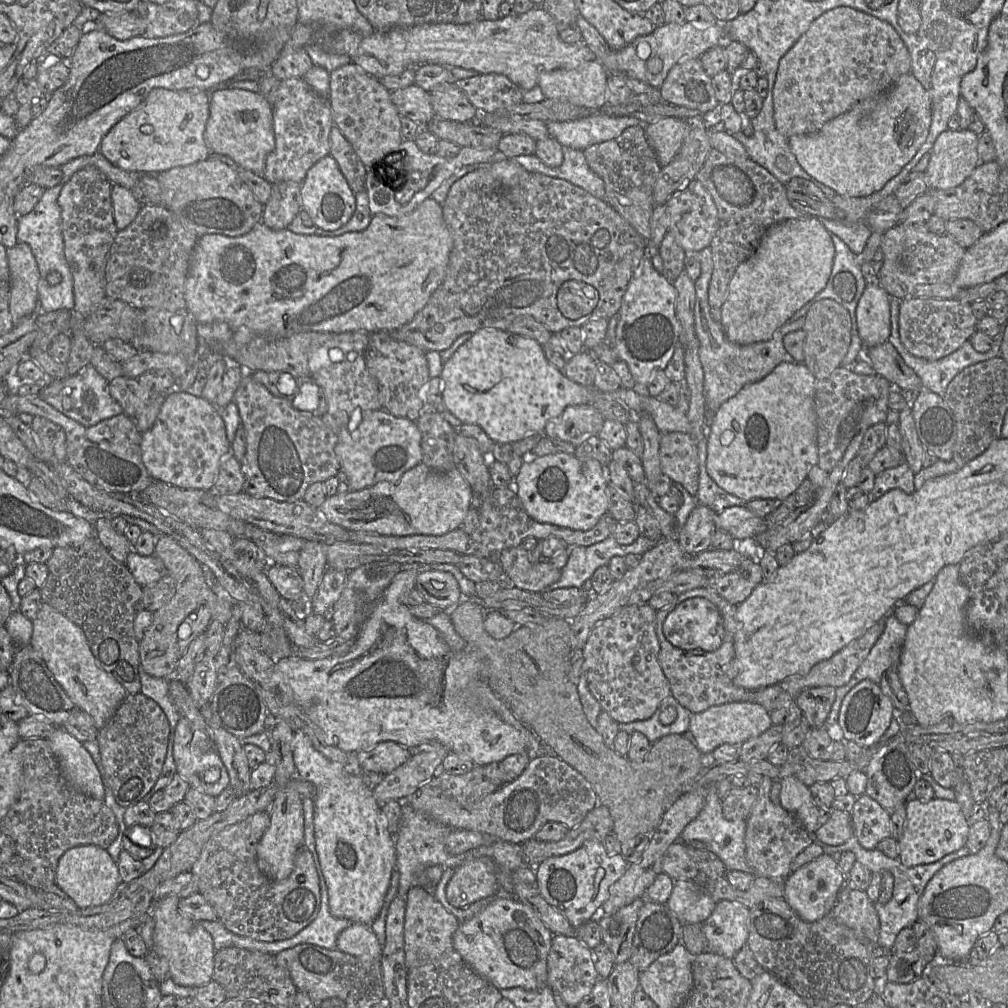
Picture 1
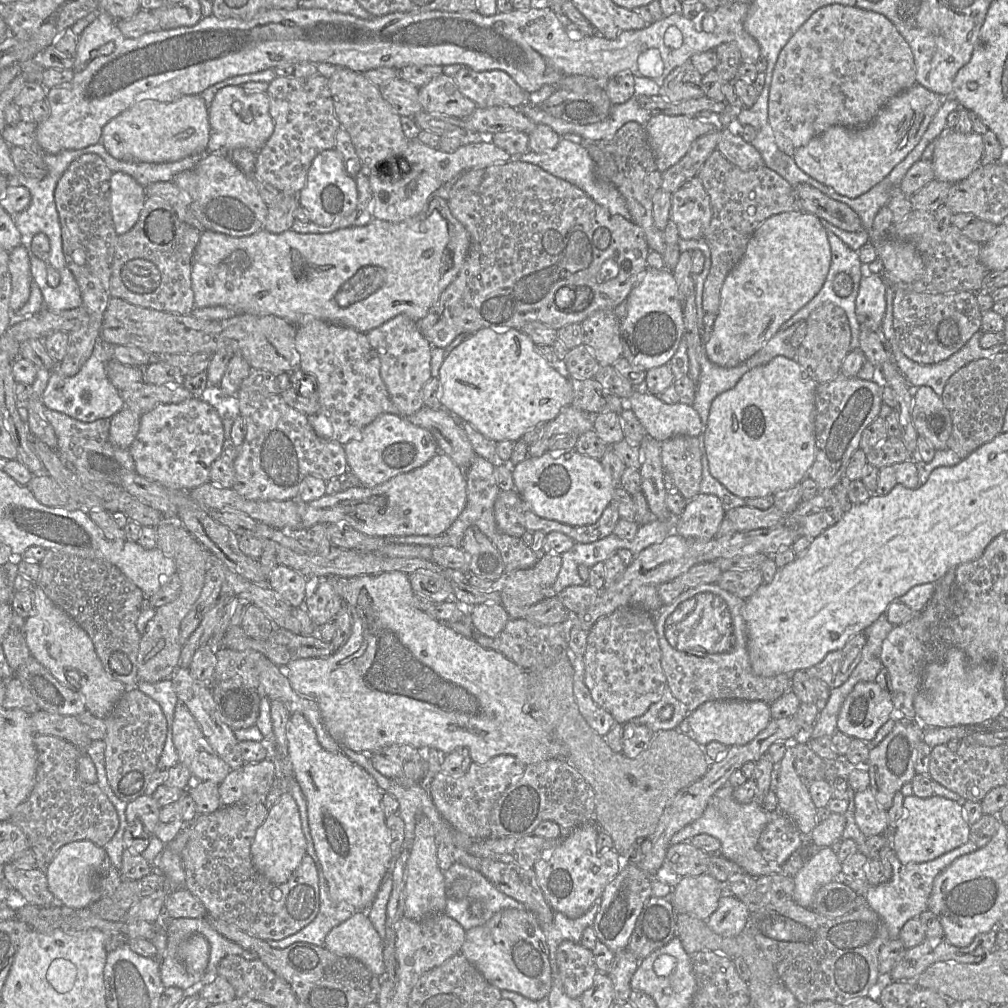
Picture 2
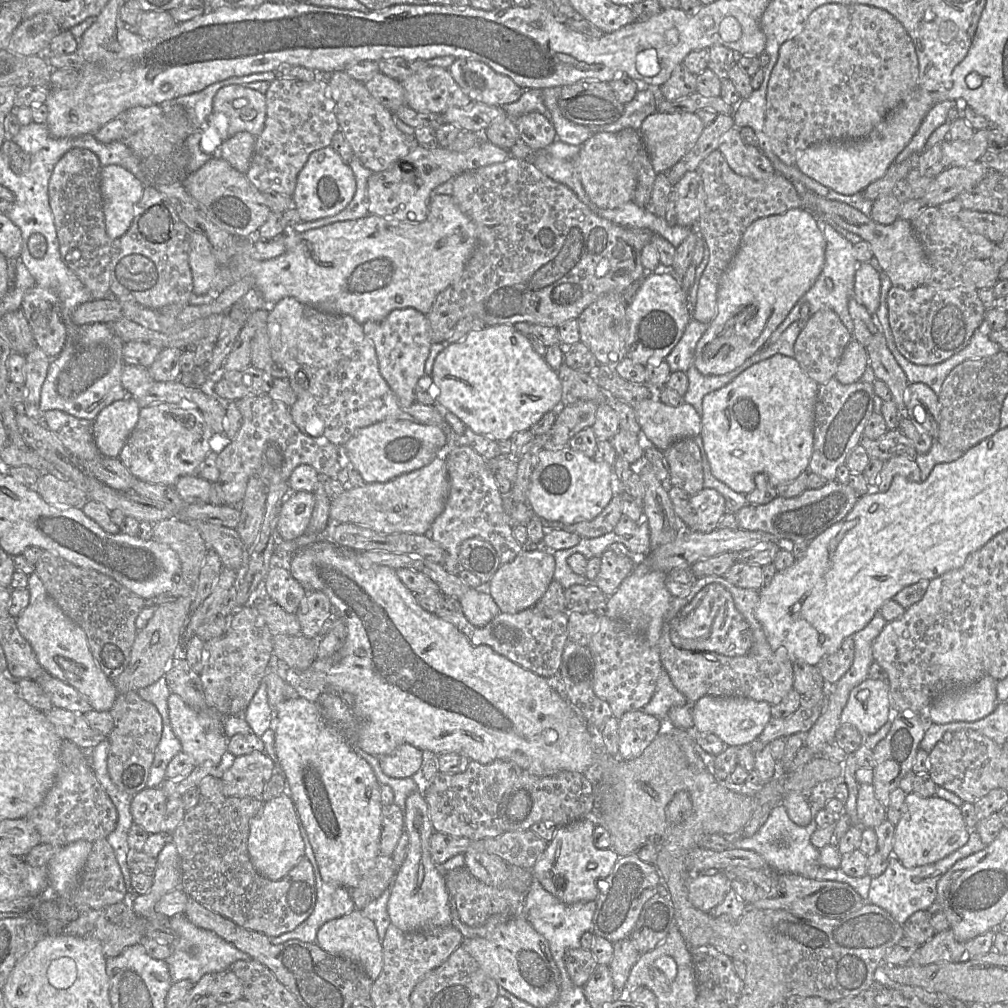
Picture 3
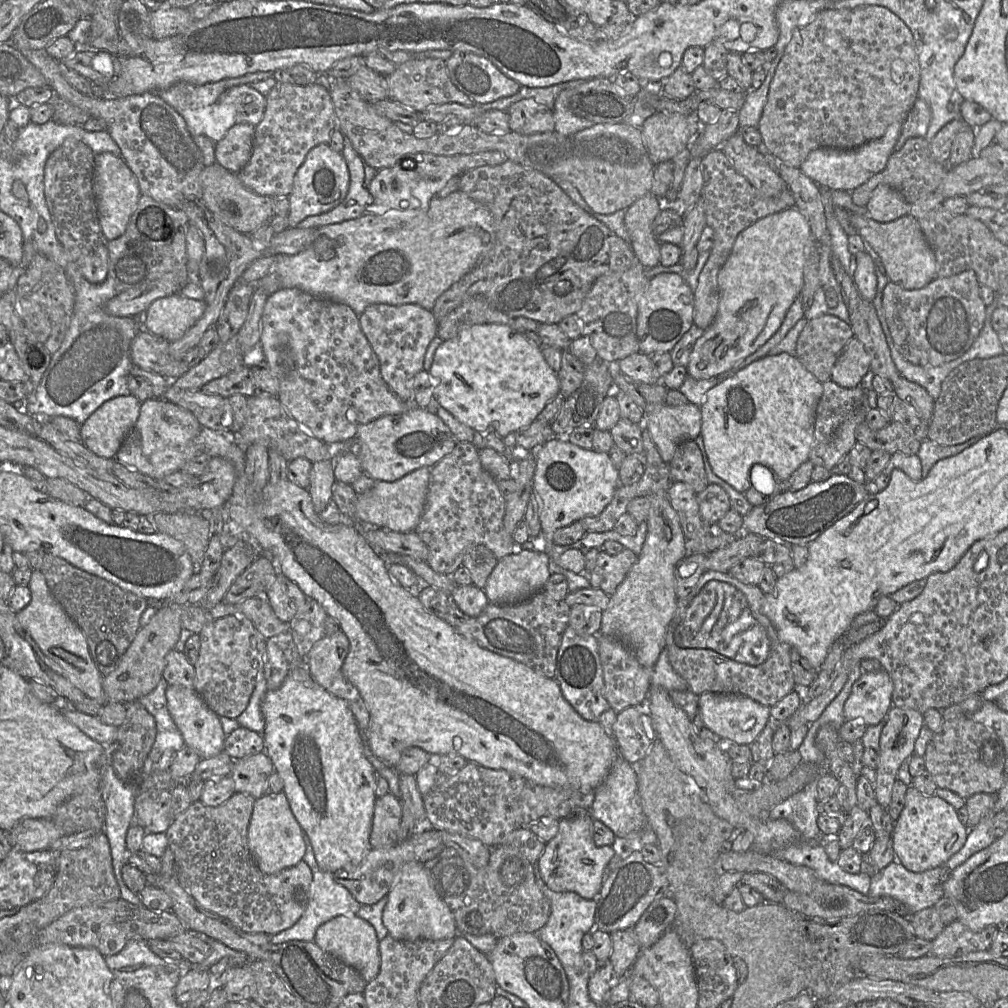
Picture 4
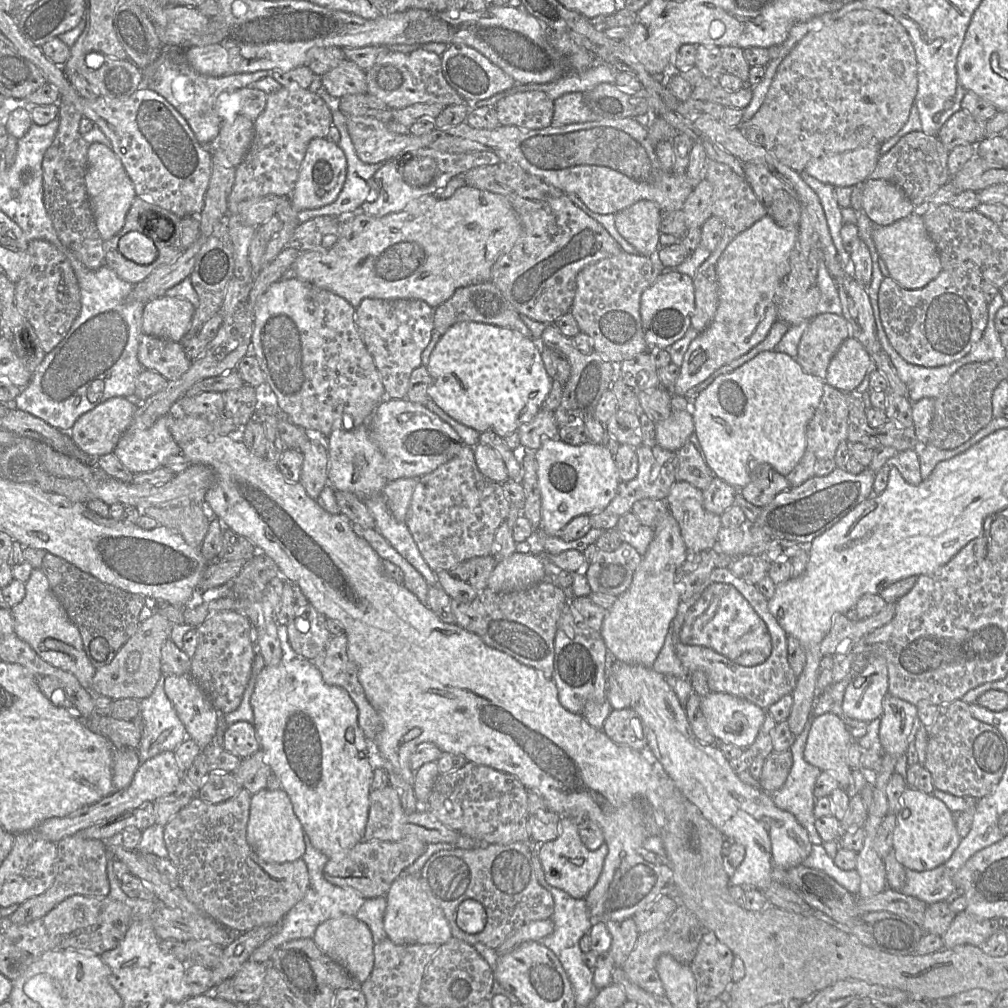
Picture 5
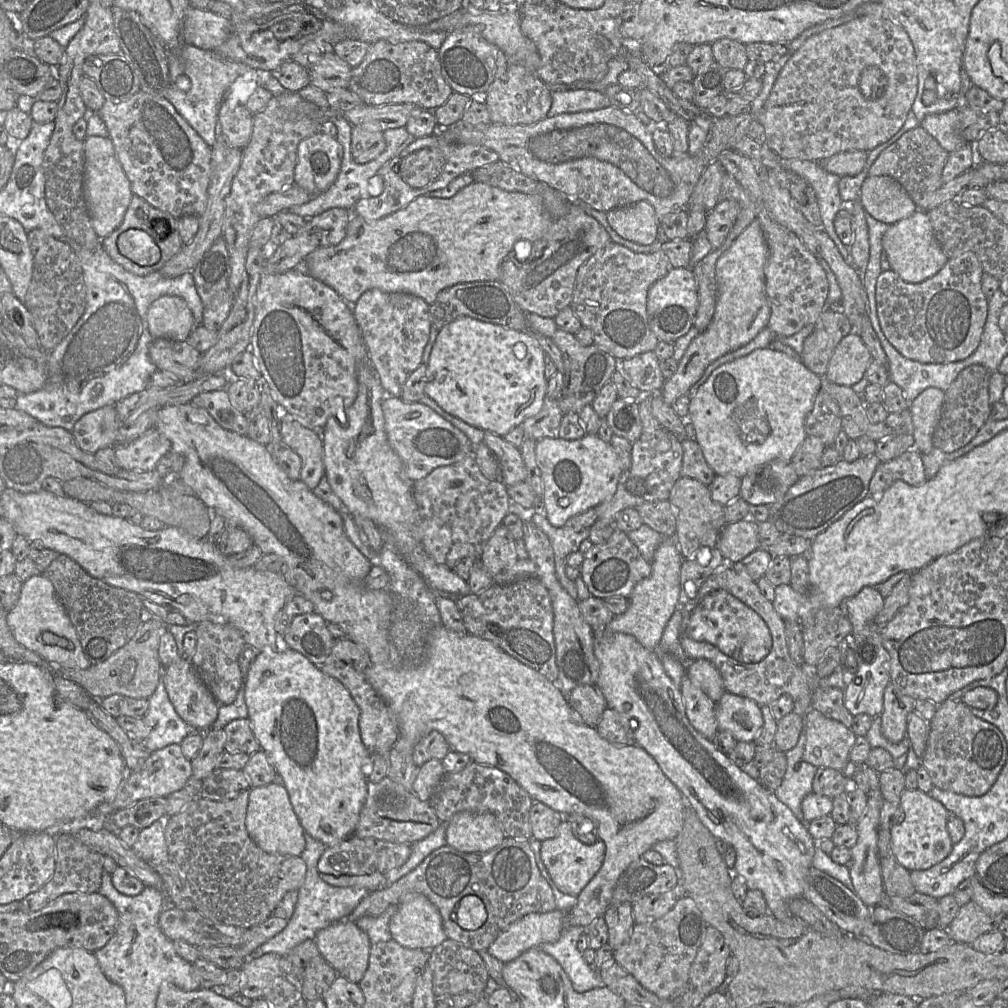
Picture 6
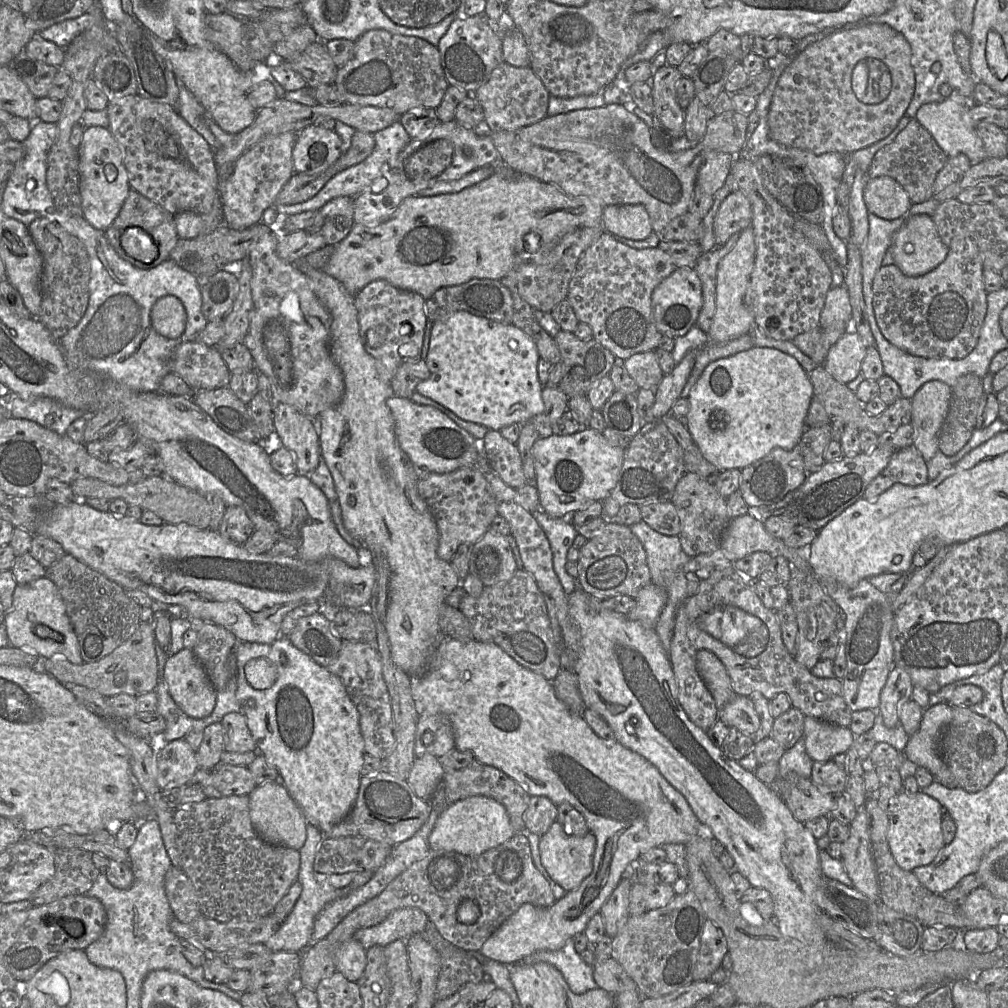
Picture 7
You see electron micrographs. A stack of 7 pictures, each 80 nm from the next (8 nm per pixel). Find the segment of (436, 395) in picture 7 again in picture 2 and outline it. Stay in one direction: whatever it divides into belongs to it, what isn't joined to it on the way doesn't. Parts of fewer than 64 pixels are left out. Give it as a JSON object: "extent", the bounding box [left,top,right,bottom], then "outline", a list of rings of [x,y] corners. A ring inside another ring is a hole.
{"extent":[439,328,573,442],"outline":[[[483,328],[455,347],[439,369],[440,403],[456,413],[483,436],[496,442],[520,440],[539,423],[554,420],[563,408],[571,406],[573,389],[562,369],[553,368],[535,349],[535,343],[521,329]]]}

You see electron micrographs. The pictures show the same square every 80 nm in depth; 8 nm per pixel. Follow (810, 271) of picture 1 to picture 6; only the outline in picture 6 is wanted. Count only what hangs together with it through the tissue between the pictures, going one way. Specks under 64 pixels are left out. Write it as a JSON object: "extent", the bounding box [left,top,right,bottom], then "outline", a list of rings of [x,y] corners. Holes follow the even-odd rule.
{"extent":[661,219,771,405],"outline":[[[754,219],[716,263],[717,301],[714,317],[708,328],[692,341],[679,362],[677,372],[665,381],[661,395],[668,405],[687,395],[712,362],[747,345],[768,327],[771,310],[766,294],[766,258],[767,244],[758,219]]]}

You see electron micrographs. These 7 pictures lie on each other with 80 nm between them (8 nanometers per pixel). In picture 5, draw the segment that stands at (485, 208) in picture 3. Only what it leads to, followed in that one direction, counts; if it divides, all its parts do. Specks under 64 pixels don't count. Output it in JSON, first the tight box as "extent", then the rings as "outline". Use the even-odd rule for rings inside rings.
{"extent":[464,162,622,324],"outline":[[[499,162],[495,165],[479,166],[465,172],[464,177],[467,186],[506,197],[519,217],[522,226],[521,235],[512,249],[494,263],[490,281],[520,315],[526,315],[545,324],[555,324],[560,317],[571,310],[578,273],[585,266],[616,255],[622,250],[608,231],[577,207],[563,191],[527,173],[517,164]]]}

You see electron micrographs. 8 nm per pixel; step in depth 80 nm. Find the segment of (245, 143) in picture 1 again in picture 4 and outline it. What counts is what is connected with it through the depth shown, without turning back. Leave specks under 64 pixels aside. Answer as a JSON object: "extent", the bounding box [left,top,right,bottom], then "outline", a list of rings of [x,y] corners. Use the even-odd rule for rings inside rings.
{"extent":[219,85,266,127],"outline":[[[238,85],[222,93],[219,102],[234,105],[235,123],[248,123],[256,127],[264,114],[266,96],[249,85]]]}

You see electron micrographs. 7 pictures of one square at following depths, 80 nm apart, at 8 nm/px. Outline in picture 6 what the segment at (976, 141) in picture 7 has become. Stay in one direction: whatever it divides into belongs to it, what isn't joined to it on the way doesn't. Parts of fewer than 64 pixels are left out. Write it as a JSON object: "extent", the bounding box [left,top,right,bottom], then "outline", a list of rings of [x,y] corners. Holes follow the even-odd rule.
{"extent":[920,108,969,153],"outline":[[[954,108],[944,113],[929,114],[920,122],[920,126],[948,153],[969,144],[959,134],[958,112],[959,108]]]}

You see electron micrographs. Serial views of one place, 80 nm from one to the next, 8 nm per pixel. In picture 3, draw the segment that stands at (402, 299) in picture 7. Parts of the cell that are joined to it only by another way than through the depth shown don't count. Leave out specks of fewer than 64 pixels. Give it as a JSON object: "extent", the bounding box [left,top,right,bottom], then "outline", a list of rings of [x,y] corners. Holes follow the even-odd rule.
{"extent":[362,307,432,405],"outline":[[[411,307],[394,309],[383,320],[367,321],[362,326],[375,348],[380,374],[390,389],[402,405],[416,402],[415,388],[425,374],[425,363],[432,345],[427,316]]]}

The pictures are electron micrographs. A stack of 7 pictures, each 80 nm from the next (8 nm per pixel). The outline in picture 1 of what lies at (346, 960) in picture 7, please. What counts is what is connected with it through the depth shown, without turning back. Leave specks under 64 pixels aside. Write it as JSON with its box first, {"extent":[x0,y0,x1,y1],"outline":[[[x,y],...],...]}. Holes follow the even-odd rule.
{"extent":[336,923,383,960],"outline":[[[352,923],[337,938],[336,949],[360,959],[381,960],[383,947],[370,926]]]}

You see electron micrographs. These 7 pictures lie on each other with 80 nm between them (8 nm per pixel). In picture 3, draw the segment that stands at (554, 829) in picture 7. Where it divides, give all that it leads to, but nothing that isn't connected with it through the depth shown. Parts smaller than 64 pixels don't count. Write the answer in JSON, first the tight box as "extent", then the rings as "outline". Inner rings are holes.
{"extent":[532,818,620,904],"outline":[[[583,818],[559,826],[532,868],[543,888],[565,904],[596,900],[600,894],[597,882],[611,873],[620,857],[612,848],[598,849],[594,845],[596,824],[593,818]]]}

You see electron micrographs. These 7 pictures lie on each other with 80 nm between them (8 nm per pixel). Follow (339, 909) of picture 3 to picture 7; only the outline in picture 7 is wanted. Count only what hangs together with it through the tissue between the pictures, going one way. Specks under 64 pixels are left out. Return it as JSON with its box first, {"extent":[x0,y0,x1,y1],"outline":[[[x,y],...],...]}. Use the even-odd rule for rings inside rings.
{"extent":[264,824,376,953],"outline":[[[308,824],[306,826],[306,841],[299,850],[300,853],[300,869],[298,880],[302,885],[302,893],[291,914],[281,925],[278,932],[271,936],[264,945],[272,952],[293,952],[301,953],[312,947],[310,944],[311,936],[314,929],[314,921],[317,915],[331,902],[348,895],[353,890],[366,884],[376,873],[374,870],[365,870],[360,872],[354,878],[351,884],[346,888],[335,889],[329,885],[320,885],[315,879],[314,861],[317,851],[324,839],[324,834],[315,826]]]}

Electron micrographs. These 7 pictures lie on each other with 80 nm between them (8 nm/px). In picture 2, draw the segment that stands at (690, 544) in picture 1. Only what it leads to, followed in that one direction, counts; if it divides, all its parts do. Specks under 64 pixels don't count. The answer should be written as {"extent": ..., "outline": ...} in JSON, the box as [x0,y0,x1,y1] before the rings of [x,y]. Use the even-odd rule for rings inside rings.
{"extent":[674,493,725,541],"outline":[[[699,493],[675,519],[674,532],[685,538],[708,541],[715,537],[724,518],[725,511],[717,496]]]}

